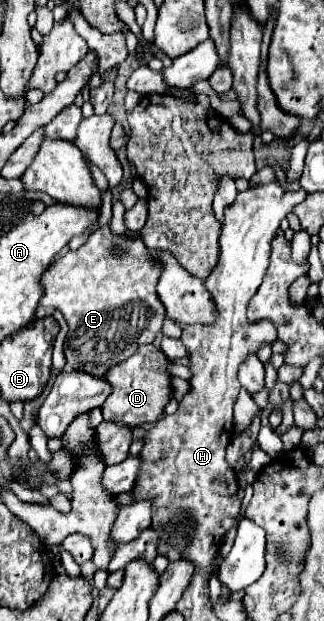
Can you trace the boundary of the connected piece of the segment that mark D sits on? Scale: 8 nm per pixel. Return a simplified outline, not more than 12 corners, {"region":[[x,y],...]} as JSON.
{"region":[[143,345],[105,375],[103,419],[155,423],[173,395],[171,363]]}

